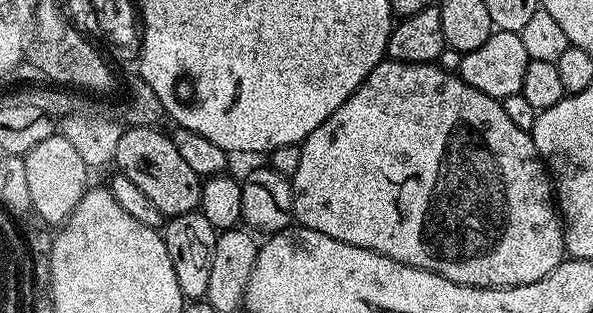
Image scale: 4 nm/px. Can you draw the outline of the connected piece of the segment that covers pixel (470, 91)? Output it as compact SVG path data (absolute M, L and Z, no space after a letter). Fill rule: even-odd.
M385 58L370 70L358 90L354 90L354 94L350 94L350 98L346 98L346 102L342 102L342 106L338 106L338 110L334 110L334 114L330 114L330 118L326 118L326 122L322 122L322 126L311 132L300 145L302 162L298 162L298 170L294 170L290 178L294 194L292 215L303 227L330 234L332 238L359 248L369 248L371 252L380 252L403 264L437 272L448 280L469 284L471 288L513 288L538 282L538 278L546 278L546 274L565 259L566 249L554 185L534 146L532 133L518 130L518 126L510 122L501 101L482 94L482 90L474 90L474 86L467 84L455 71L436 67L440 66L435 63L407 64Z

